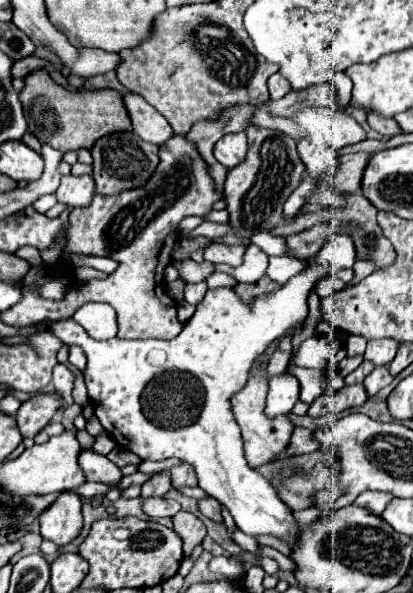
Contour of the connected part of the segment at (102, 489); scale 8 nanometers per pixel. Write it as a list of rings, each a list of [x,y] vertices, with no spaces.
[[[84,483],[76,489],[76,493],[82,497],[94,497],[94,495],[106,495],[110,489],[112,487],[106,483]]]

